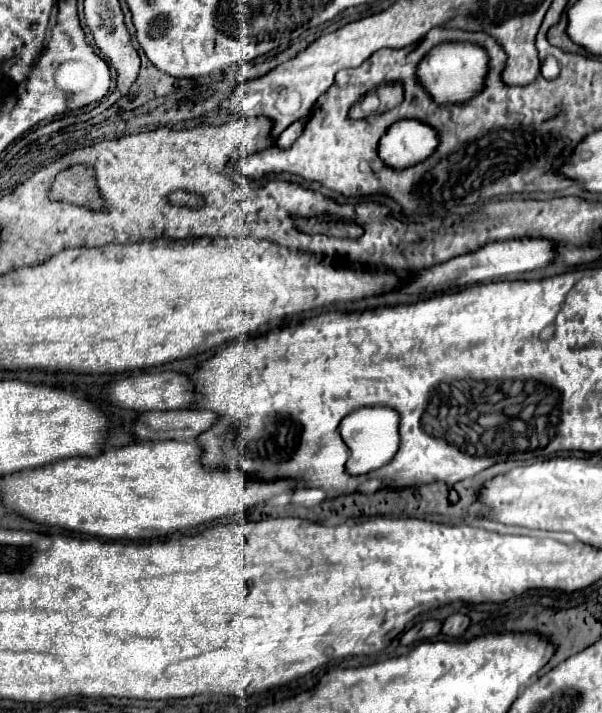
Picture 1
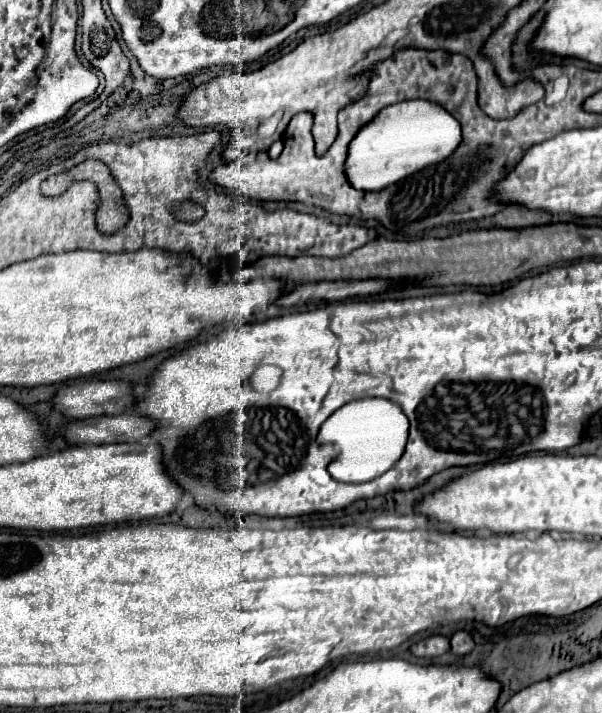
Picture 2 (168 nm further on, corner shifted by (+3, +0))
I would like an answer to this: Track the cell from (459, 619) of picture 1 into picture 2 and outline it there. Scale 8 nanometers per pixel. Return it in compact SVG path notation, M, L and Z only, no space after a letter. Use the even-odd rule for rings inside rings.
M462 630L452 636L450 644L452 644L452 652L456 656L466 656L466 654L470 654L474 650L474 642L472 642L470 634L468 632L462 632Z

